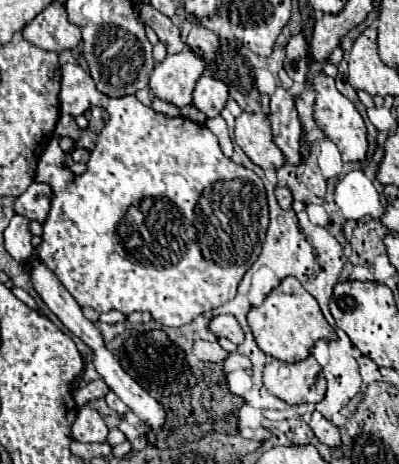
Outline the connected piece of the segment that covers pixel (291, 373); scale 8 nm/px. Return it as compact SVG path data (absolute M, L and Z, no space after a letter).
M312 355L296 363L284 363L274 357L268 359L264 365L264 385L272 395L290 405L318 403L326 391L322 367Z

